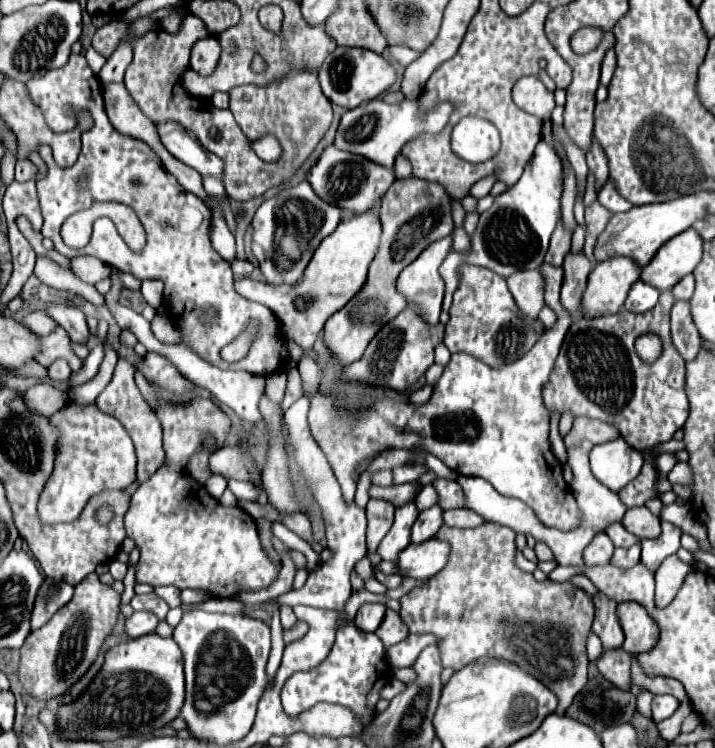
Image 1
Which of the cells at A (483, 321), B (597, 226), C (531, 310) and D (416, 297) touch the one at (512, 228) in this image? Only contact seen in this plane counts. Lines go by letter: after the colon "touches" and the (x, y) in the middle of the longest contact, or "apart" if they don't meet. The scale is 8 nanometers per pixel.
A: touches (475, 265)
B: apart
C: touches (522, 270)
D: touches (443, 278)

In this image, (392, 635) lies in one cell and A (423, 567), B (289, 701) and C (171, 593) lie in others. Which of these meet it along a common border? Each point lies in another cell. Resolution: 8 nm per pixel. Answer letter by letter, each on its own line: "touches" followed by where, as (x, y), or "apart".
A: apart
B: touches (380, 640)
C: apart

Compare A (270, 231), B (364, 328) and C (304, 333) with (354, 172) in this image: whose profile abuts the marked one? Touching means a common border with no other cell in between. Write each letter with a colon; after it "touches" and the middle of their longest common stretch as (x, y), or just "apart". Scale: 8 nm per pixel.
A: touches (323, 199)
B: touches (387, 190)
C: touches (358, 213)

